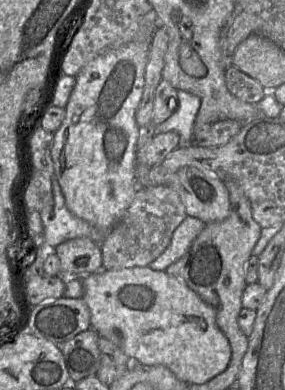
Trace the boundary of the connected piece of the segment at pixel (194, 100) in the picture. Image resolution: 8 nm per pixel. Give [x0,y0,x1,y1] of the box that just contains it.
[155,90,201,145]

